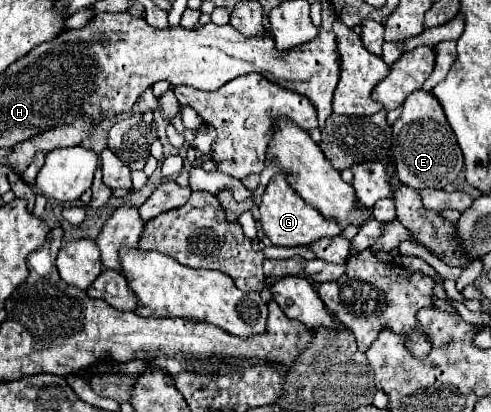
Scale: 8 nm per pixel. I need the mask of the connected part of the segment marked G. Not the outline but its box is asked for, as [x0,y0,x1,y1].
[260,173,342,247]

